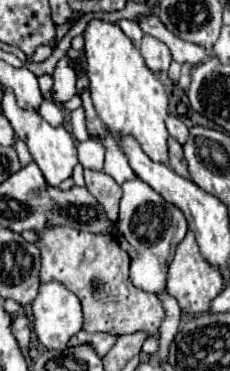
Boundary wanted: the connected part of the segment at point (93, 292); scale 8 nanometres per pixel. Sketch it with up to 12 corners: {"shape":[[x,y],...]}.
{"shape":[[44,226],[40,282],[78,296],[86,332],[158,334],[156,294],[112,236]]}

